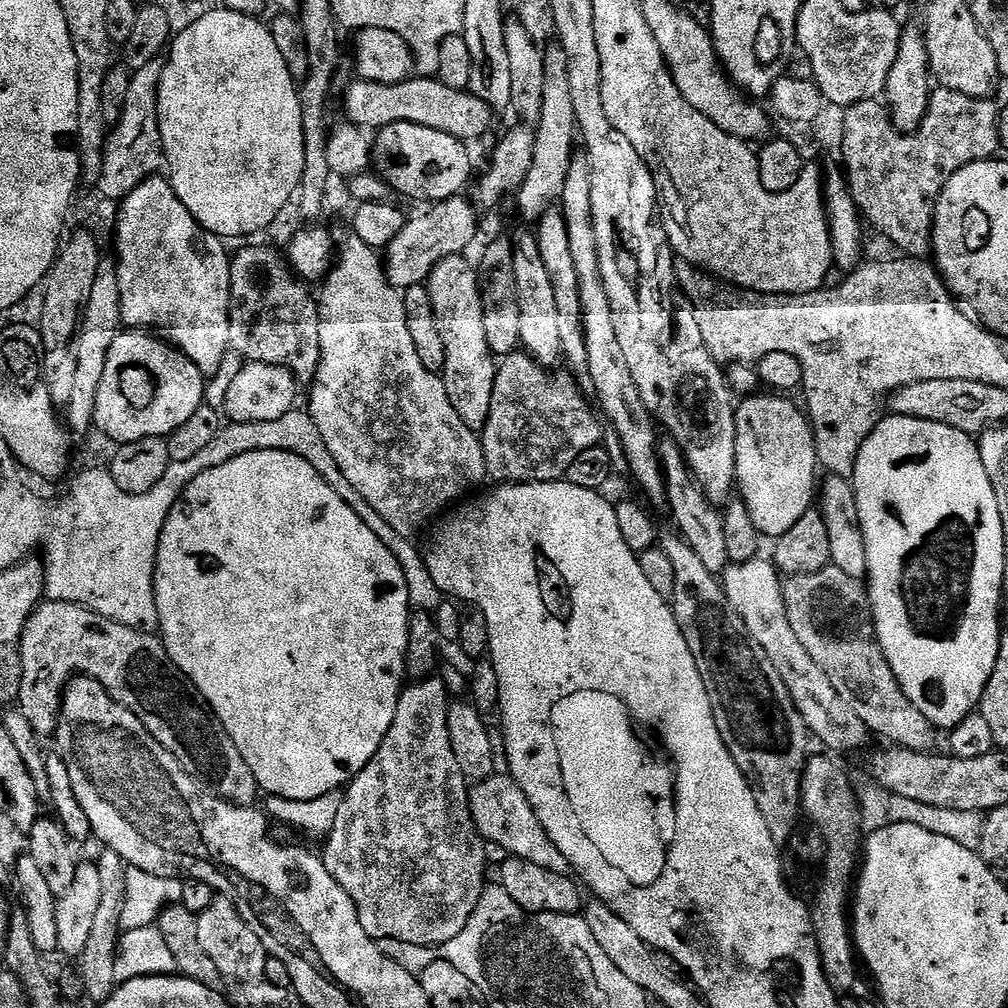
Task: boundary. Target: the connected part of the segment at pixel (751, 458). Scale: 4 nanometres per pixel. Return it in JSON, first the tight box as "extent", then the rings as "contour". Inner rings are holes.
{"extent":[736,394,818,538],"contour":[[[780,394],[760,395],[749,395],[736,406],[736,488],[761,537],[778,538],[813,507],[818,492],[816,439],[799,403],[791,404]]]}

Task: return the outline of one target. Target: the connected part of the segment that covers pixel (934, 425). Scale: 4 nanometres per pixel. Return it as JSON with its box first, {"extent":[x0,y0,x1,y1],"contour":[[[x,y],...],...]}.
{"extent":[850,415,1006,730],"contour":[[[885,415],[876,423],[876,429],[862,442],[862,450],[856,459],[856,465],[850,477],[852,489],[858,502],[858,518],[862,526],[862,534],[866,538],[866,556],[868,575],[866,587],[868,600],[872,604],[872,618],[876,622],[876,637],[886,654],[886,662],[890,662],[890,670],[898,678],[898,686],[922,710],[922,714],[938,730],[956,728],[967,716],[979,709],[980,699],[990,682],[990,674],[994,674],[996,663],[1000,657],[1000,595],[1004,592],[1004,536],[1006,530],[1002,526],[1002,514],[998,510],[998,498],[994,494],[994,486],[990,486],[990,477],[986,474],[986,466],[982,466],[980,445],[973,437],[962,430],[954,430],[954,426],[942,426],[938,422],[922,422],[922,418],[906,418],[905,416]]]}

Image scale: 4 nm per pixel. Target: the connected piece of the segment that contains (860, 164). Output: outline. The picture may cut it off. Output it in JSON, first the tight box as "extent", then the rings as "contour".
{"extent":[838,87,1001,260],"contour":[[[937,87],[933,91],[930,98],[930,106],[928,113],[917,132],[900,132],[892,125],[891,115],[883,103],[879,99],[867,100],[866,102],[858,102],[848,107],[845,114],[845,133],[842,134],[841,146],[838,149],[839,155],[844,155],[843,167],[846,169],[849,187],[852,190],[852,196],[856,200],[856,204],[860,207],[863,219],[869,225],[872,224],[897,248],[897,253],[913,256],[919,260],[932,256],[932,227],[934,226],[934,214],[936,213],[936,203],[942,194],[942,190],[946,186],[946,182],[950,182],[950,178],[954,174],[958,174],[958,170],[962,170],[962,166],[970,166],[979,160],[993,159],[1001,151],[1000,147],[1000,108],[995,104],[995,99],[989,98],[970,98],[966,94],[958,94],[949,88]]]}

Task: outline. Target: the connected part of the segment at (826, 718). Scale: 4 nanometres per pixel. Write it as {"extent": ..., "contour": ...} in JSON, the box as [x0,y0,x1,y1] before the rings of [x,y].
{"extent":[722,558,870,752],"contour":[[[757,558],[746,564],[731,564],[722,573],[724,593],[734,606],[738,618],[750,630],[750,638],[766,650],[766,658],[774,662],[774,670],[778,670],[778,678],[786,682],[786,690],[798,710],[802,714],[802,722],[813,737],[816,736],[832,752],[856,752],[864,748],[870,741],[867,726],[842,702],[838,690],[830,686],[830,678],[818,670],[814,658],[806,654],[802,642],[798,642],[798,634],[790,630],[790,618],[786,618],[786,602],[781,573],[771,559]]]}

